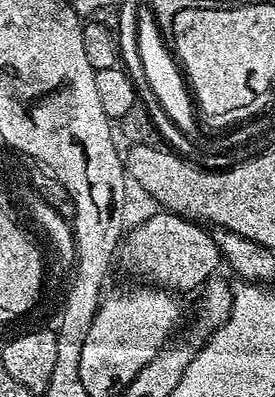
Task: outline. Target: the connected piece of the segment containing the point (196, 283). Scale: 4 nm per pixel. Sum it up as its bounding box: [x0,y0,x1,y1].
[118,212,222,292]

